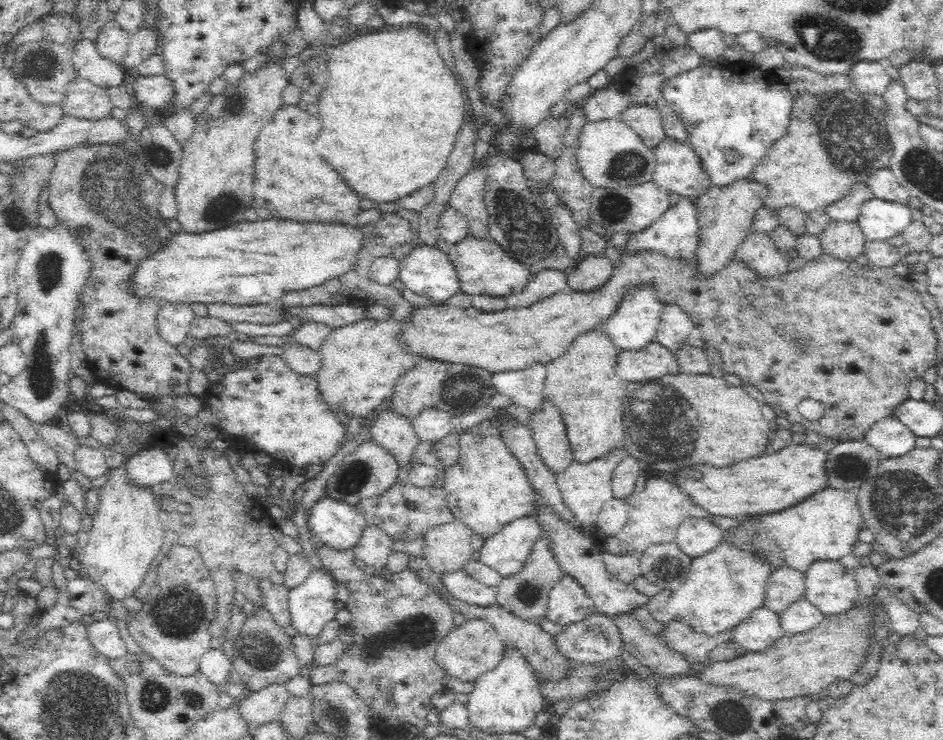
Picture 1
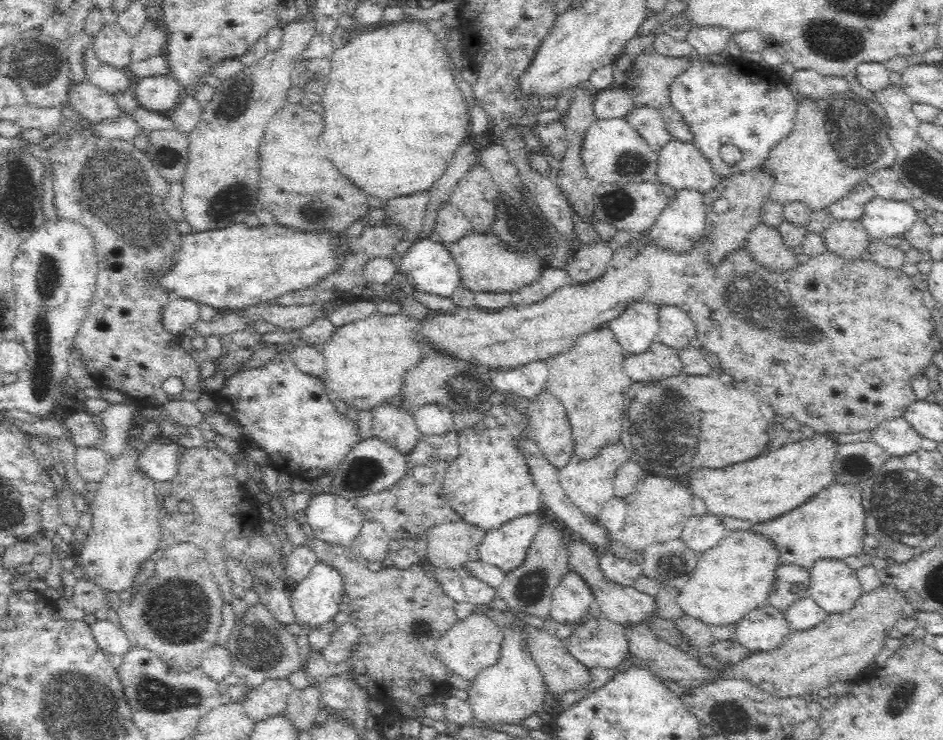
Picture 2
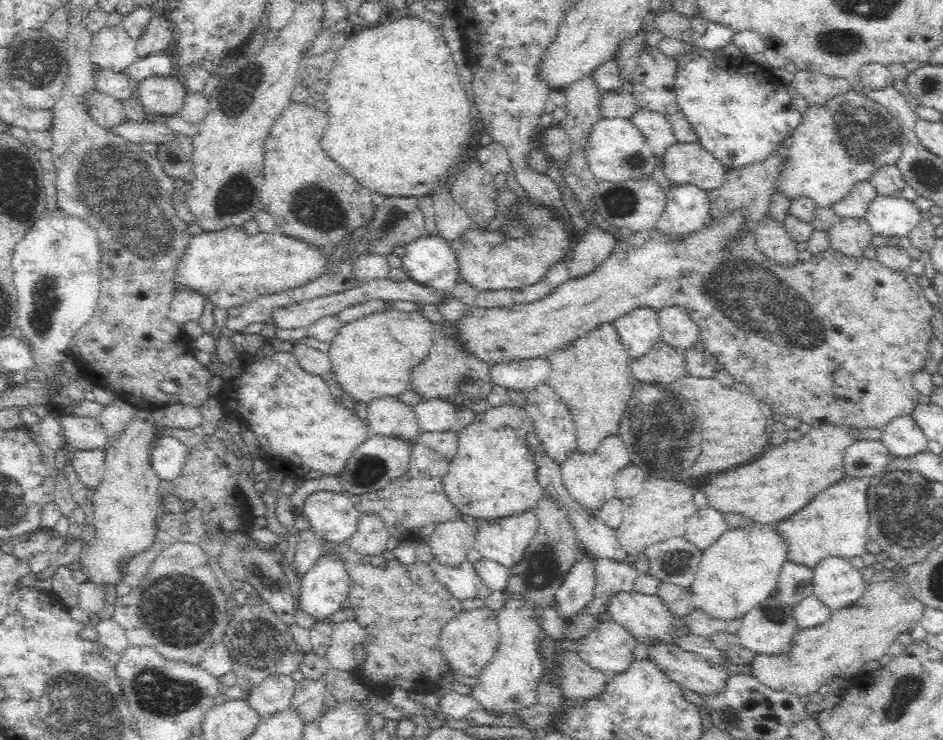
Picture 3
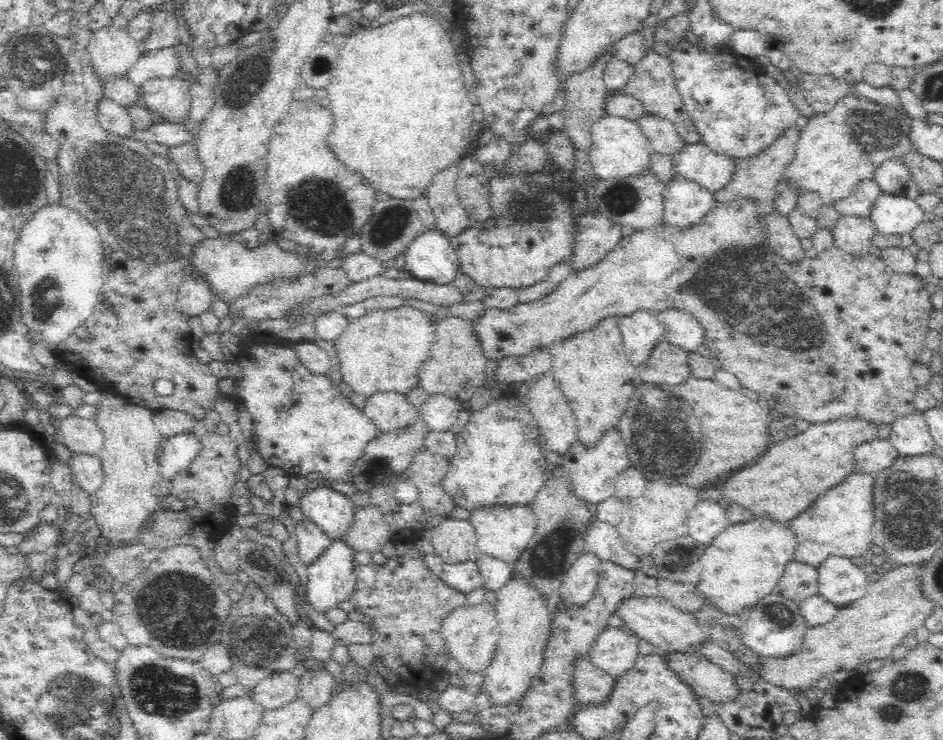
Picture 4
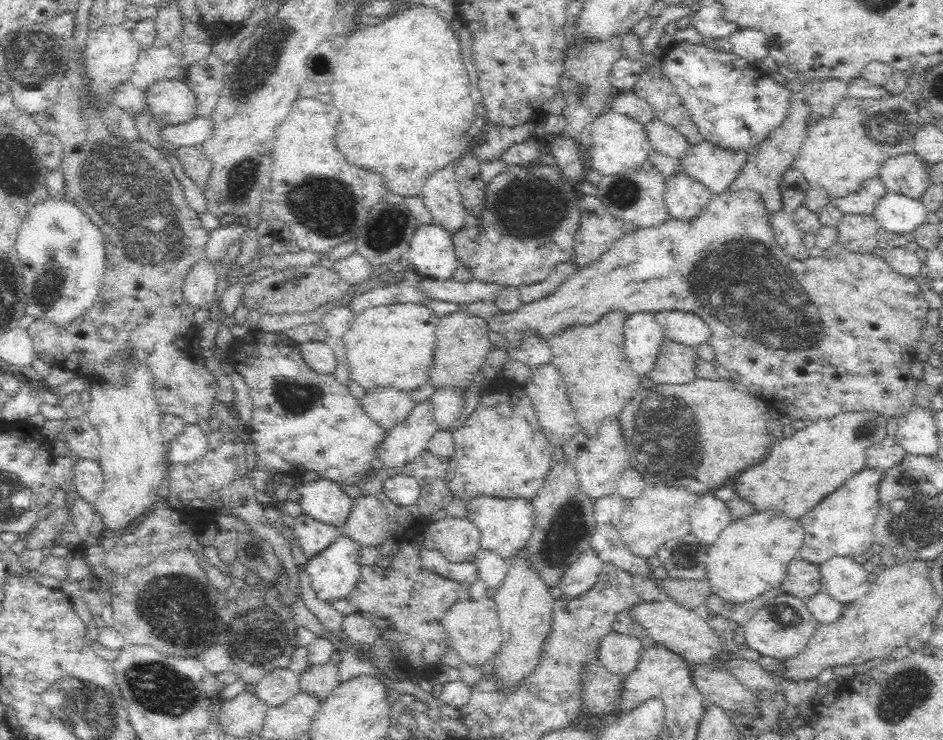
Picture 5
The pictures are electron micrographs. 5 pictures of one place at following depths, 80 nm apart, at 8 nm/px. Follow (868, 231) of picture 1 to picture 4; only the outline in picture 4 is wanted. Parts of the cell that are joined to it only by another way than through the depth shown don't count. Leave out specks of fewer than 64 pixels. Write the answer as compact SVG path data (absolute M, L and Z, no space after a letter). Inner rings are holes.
M881 193L870 218L876 225L876 230L882 234L910 233L925 221L925 211L918 205L914 200L902 195Z

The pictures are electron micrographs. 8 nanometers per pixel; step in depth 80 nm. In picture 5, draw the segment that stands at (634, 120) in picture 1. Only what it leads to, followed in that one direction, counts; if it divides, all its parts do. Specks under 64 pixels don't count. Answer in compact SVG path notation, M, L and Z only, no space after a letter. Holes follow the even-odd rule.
M658 119L648 122L645 130L654 151L676 158L679 162L690 149L689 143L680 132Z

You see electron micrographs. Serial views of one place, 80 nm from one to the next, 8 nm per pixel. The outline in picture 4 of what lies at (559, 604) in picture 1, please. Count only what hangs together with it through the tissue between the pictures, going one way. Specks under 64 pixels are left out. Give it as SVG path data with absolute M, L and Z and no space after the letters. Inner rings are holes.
M588 551L584 552L566 571L559 593L566 603L586 603L599 580L601 561Z

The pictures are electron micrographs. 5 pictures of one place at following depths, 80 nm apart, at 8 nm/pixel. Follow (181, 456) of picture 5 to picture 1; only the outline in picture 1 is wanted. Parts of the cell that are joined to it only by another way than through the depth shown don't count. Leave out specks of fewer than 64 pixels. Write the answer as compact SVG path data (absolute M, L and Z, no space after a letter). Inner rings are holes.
M146 448L128 456L130 481L140 485L154 486L174 478L174 463L166 449Z

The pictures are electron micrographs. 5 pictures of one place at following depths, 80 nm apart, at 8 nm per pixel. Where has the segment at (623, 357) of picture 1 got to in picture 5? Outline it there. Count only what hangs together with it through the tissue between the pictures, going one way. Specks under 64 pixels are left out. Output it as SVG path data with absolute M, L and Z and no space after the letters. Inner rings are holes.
M665 339L660 344L656 368L648 374L655 384L688 383L696 378L696 348Z

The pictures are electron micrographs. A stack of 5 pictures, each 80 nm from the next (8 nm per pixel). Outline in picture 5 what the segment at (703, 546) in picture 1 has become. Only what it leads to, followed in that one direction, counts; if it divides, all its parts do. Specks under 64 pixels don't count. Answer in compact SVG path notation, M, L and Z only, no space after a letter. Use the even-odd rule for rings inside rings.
M714 492L700 494L690 514L691 532L703 543L711 545L719 534L730 524L729 507Z

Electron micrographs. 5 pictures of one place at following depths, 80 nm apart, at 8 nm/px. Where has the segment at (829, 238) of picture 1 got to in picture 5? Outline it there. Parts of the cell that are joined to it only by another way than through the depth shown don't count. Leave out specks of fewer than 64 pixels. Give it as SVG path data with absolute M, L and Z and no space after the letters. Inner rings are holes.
M844 215L838 226L838 241L855 252L871 252L878 240L878 223L872 215Z

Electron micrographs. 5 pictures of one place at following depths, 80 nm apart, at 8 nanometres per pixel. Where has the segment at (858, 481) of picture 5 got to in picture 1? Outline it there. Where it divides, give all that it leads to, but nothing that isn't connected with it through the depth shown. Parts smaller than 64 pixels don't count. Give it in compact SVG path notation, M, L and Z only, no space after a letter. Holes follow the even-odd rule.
M828 486L782 512L742 518L738 526L740 528L730 528L730 534L724 538L734 543L749 543L769 558L773 571L780 566L790 566L805 573L816 561L839 561L851 555L854 544L858 542L858 532L863 527L863 518L855 490Z

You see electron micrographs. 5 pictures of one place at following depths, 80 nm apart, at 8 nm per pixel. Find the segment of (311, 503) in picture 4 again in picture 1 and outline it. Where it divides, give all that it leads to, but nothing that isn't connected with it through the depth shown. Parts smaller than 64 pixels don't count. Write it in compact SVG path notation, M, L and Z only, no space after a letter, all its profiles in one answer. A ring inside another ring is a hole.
M326 494L307 513L311 533L336 550L353 549L367 526L356 504Z

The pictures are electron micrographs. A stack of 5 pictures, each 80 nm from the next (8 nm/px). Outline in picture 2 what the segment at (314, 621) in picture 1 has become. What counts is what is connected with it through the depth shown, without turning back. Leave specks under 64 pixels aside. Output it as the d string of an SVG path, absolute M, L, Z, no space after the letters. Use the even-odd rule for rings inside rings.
M319 561L310 574L294 586L292 609L297 617L296 624L319 629L339 613L338 604L344 598L345 580L334 566Z

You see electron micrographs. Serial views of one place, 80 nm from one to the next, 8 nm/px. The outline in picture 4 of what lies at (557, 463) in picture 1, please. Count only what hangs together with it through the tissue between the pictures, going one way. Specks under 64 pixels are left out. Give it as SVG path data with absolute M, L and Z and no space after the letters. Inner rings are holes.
M552 372L540 374L536 382L528 385L528 396L524 398L533 419L538 422L542 438L549 450L563 456L574 438L578 438L578 426L571 406L568 406Z

